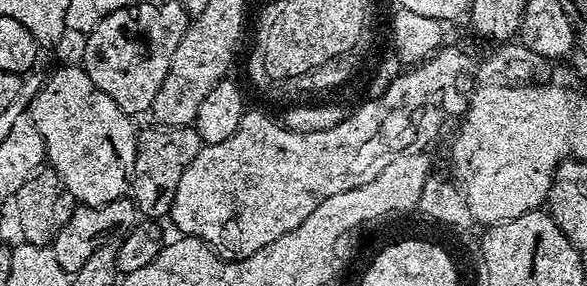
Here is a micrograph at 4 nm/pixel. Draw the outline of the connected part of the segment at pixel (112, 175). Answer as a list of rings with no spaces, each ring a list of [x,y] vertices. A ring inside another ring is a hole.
[[[84,66],[77,67],[61,67],[58,71],[53,71],[41,84],[41,90],[37,92],[31,104],[31,118],[33,125],[39,129],[39,133],[45,142],[45,158],[51,170],[59,176],[63,181],[63,185],[67,185],[67,189],[71,189],[74,200],[78,204],[87,207],[98,207],[99,205],[107,205],[116,199],[126,198],[130,194],[129,182],[133,176],[135,169],[135,149],[137,148],[138,128],[133,128],[134,120],[127,113],[123,113],[123,109],[119,109],[119,105],[115,105],[115,101],[111,101],[111,97],[107,97],[107,93],[103,93],[103,89],[99,89],[95,85],[95,81],[91,81],[91,77],[87,77]]]

